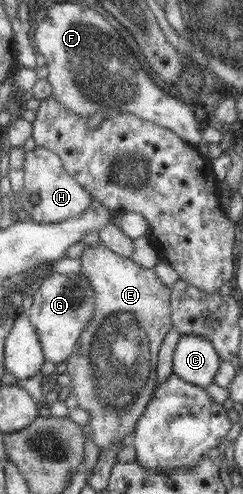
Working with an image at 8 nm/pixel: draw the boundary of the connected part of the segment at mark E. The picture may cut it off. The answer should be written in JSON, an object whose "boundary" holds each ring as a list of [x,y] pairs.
{"boundary":[[[106,245],[86,246],[80,259],[81,272],[89,278],[95,290],[97,308],[93,320],[87,322],[74,353],[68,358],[67,374],[72,378],[78,408],[90,414],[87,431],[92,433],[93,443],[100,448],[101,454],[105,448],[120,445],[132,437],[148,402],[154,398],[160,347],[173,327],[171,288],[158,279],[153,268],[144,268],[132,258],[116,254]]]}

